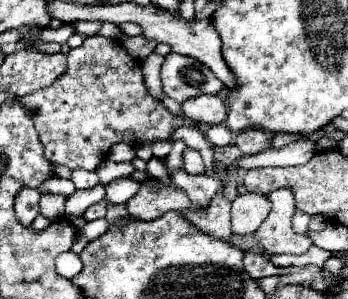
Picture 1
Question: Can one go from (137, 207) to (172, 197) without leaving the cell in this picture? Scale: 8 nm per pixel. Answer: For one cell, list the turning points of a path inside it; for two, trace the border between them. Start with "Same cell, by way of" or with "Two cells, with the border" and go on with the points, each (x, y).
Same cell, by way of (154, 203)

